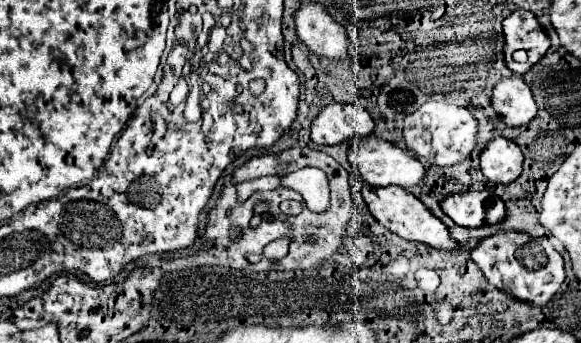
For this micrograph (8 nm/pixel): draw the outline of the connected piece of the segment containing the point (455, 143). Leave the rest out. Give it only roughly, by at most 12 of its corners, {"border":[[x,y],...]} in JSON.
{"border":[[429,100],[403,138],[431,164],[471,156],[479,122],[469,108]]}

